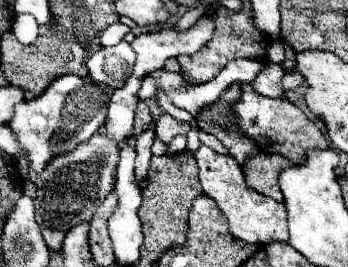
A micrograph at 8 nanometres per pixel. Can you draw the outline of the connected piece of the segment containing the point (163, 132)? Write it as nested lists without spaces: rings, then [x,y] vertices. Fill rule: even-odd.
[[[163,114],[157,122],[155,122],[155,136],[169,144],[177,134],[187,134],[191,130],[191,126],[187,122],[179,122],[175,118],[171,118],[169,114]]]

